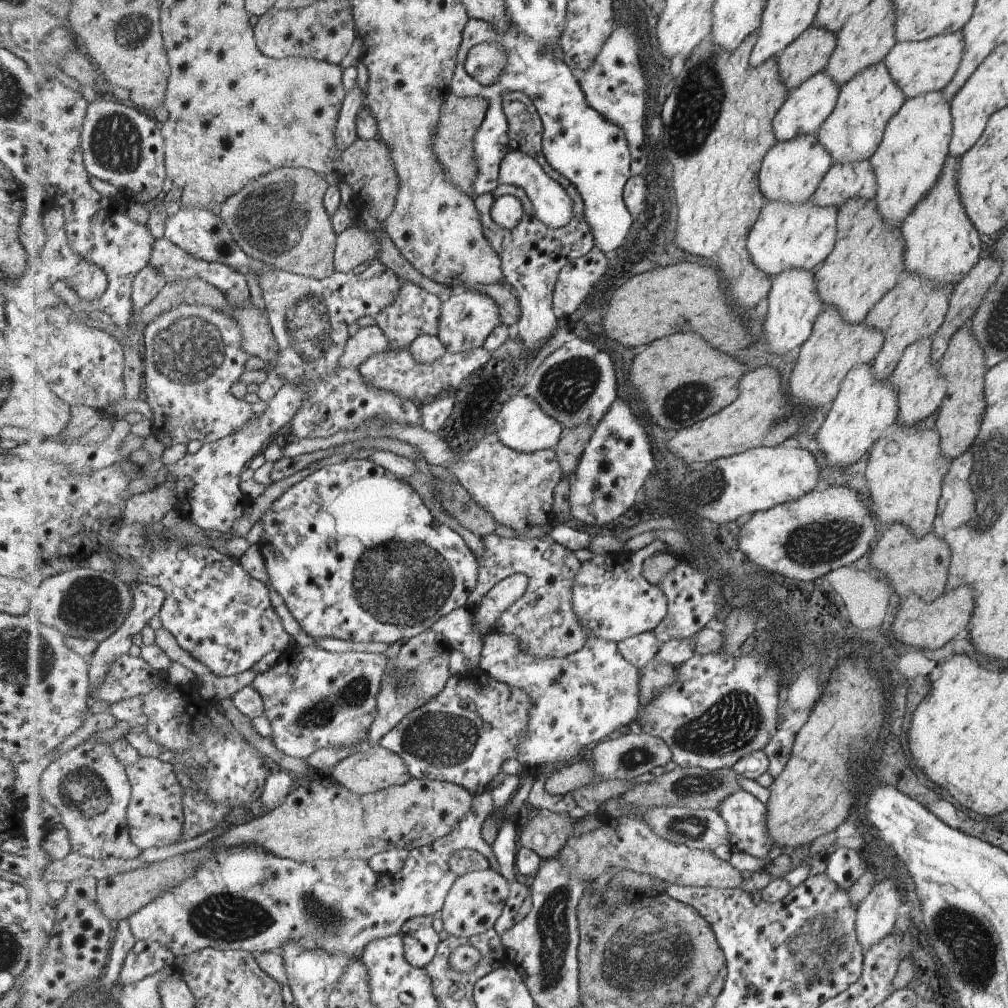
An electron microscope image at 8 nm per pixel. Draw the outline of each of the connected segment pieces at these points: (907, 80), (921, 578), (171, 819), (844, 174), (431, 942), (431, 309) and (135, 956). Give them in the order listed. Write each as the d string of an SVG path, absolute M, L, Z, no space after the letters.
M955 31L921 41L896 43L896 46L885 55L884 62L888 65L893 80L904 92L905 99L909 99L947 87L956 75L963 56L964 34Z
M893 523L889 529L883 530L877 544L873 544L869 555L870 566L889 580L901 604L913 596L932 602L944 593L948 580L948 566L952 560L952 550L949 549L946 541L941 540L932 531L919 537L907 524Z
M140 757L128 768L132 781L132 803L128 806L129 832L141 850L153 846L171 846L183 836L185 826L185 789L177 778L174 765L157 757Z
M863 160L863 162L834 162L828 174L821 181L820 187L814 194L813 198L817 204L821 206L841 206L848 200L853 198L863 198L863 200L874 200L876 195L877 182L876 172L871 164L871 160Z
M441 912L433 916L415 917L403 925L400 936L404 938L405 958L417 968L426 968L436 957L441 938L433 930L433 920L440 918Z
M403 281L401 296L397 296L395 304L385 308L375 317L377 324L383 329L389 340L388 350L410 350L413 341L417 340L419 336L439 336L444 308L443 299L444 297L431 294L413 282Z
M137 941L123 962L119 982L123 985L143 982L148 976L161 972L165 966L176 964L177 957L159 942Z

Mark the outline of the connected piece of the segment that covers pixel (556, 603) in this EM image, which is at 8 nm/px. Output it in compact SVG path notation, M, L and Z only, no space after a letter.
M495 533L486 535L483 538L485 543L484 556L480 561L480 582L477 583L476 590L467 602L467 607L476 610L481 604L485 595L499 584L499 581L517 573L526 574L529 578L527 592L501 615L497 620L494 631L515 636L515 640L521 640L521 648L529 652L531 656L555 658L569 656L585 646L588 642L589 632L580 617L577 616L576 609L573 608L573 582L577 580L577 574L583 568L582 562L577 560L573 550L565 548L559 544L551 535L544 535L534 539L505 538Z

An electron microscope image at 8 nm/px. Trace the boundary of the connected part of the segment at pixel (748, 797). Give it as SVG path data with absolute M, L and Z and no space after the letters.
M739 789L718 810L729 826L732 851L765 859L772 846L776 846L773 836L769 836L768 806L753 794Z

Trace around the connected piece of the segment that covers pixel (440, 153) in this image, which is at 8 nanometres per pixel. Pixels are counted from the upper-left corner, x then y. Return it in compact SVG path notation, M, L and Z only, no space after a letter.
M452 93L445 98L441 106L440 127L437 130L436 138L433 140L433 150L437 155L439 164L444 165L445 174L463 190L474 196L473 184L479 180L481 170L477 166L476 156L476 136L481 130L481 125L485 122L488 114L488 100L483 97L463 97Z

